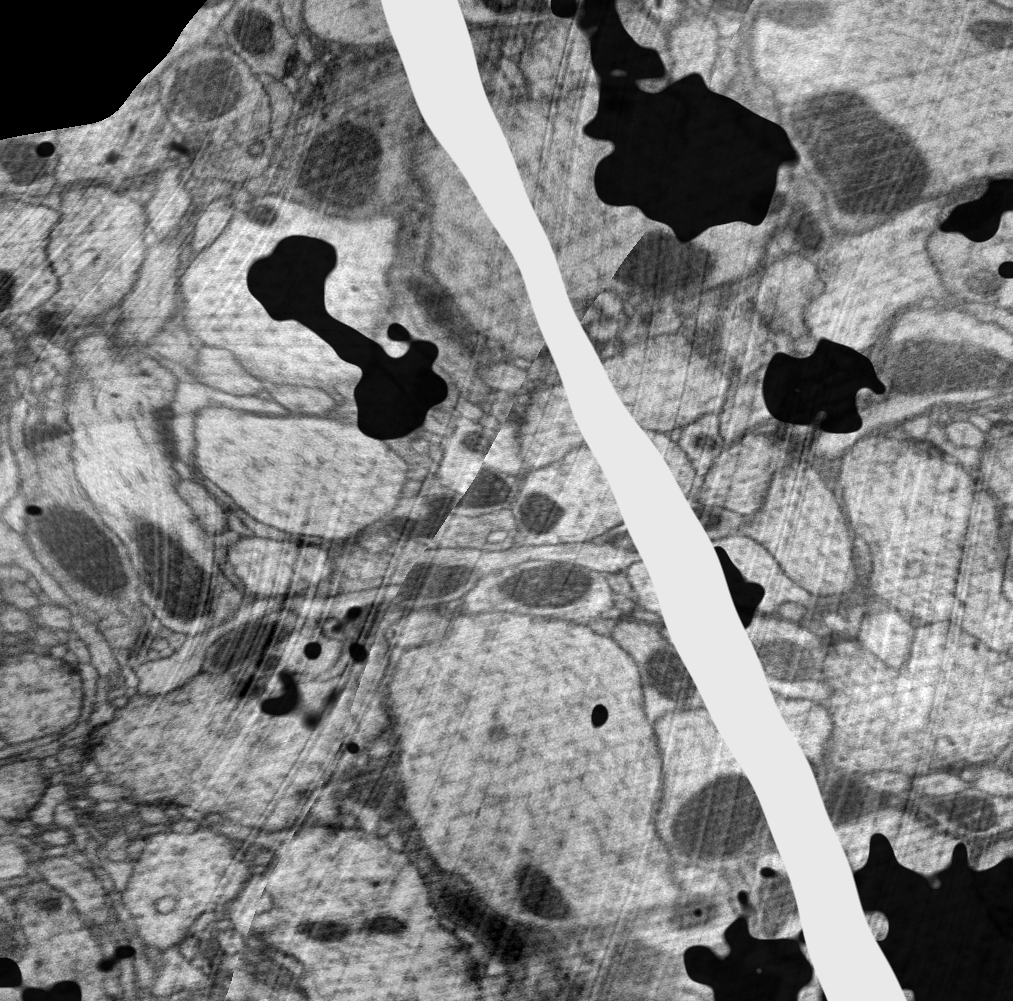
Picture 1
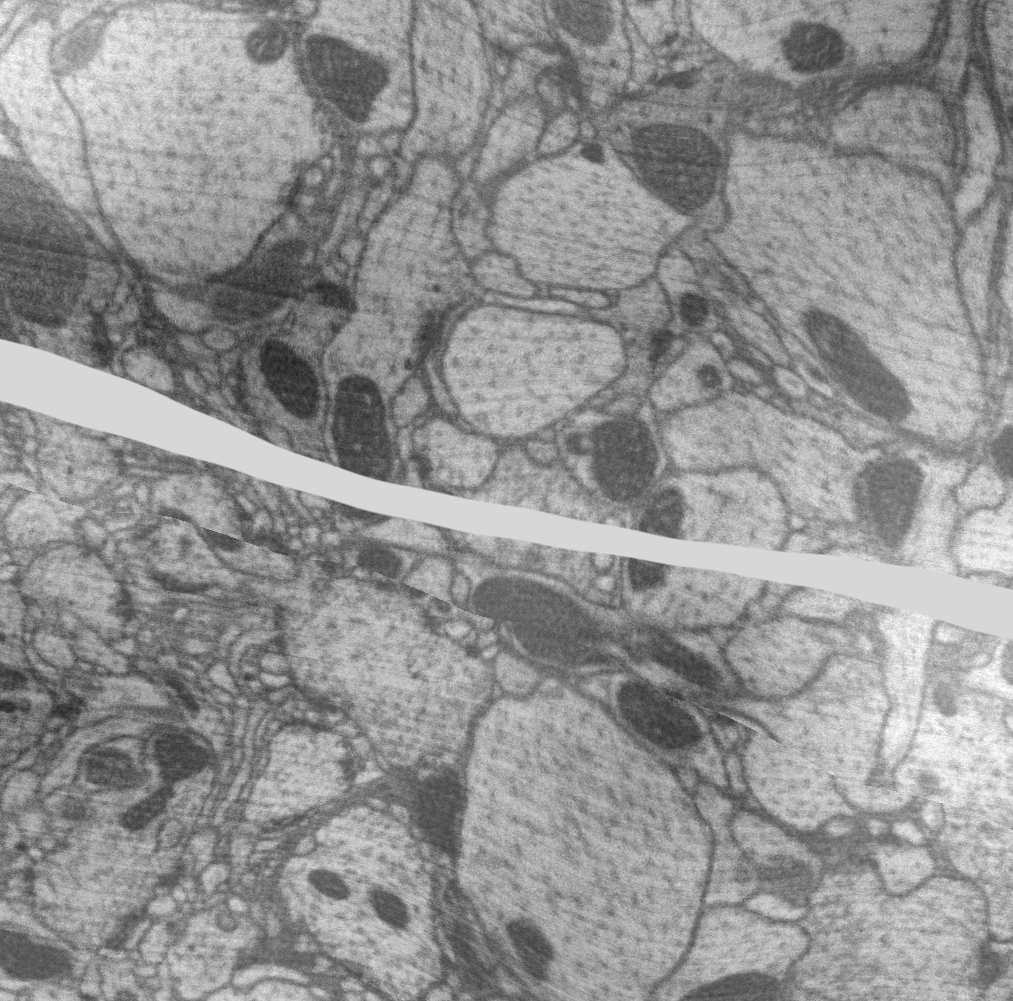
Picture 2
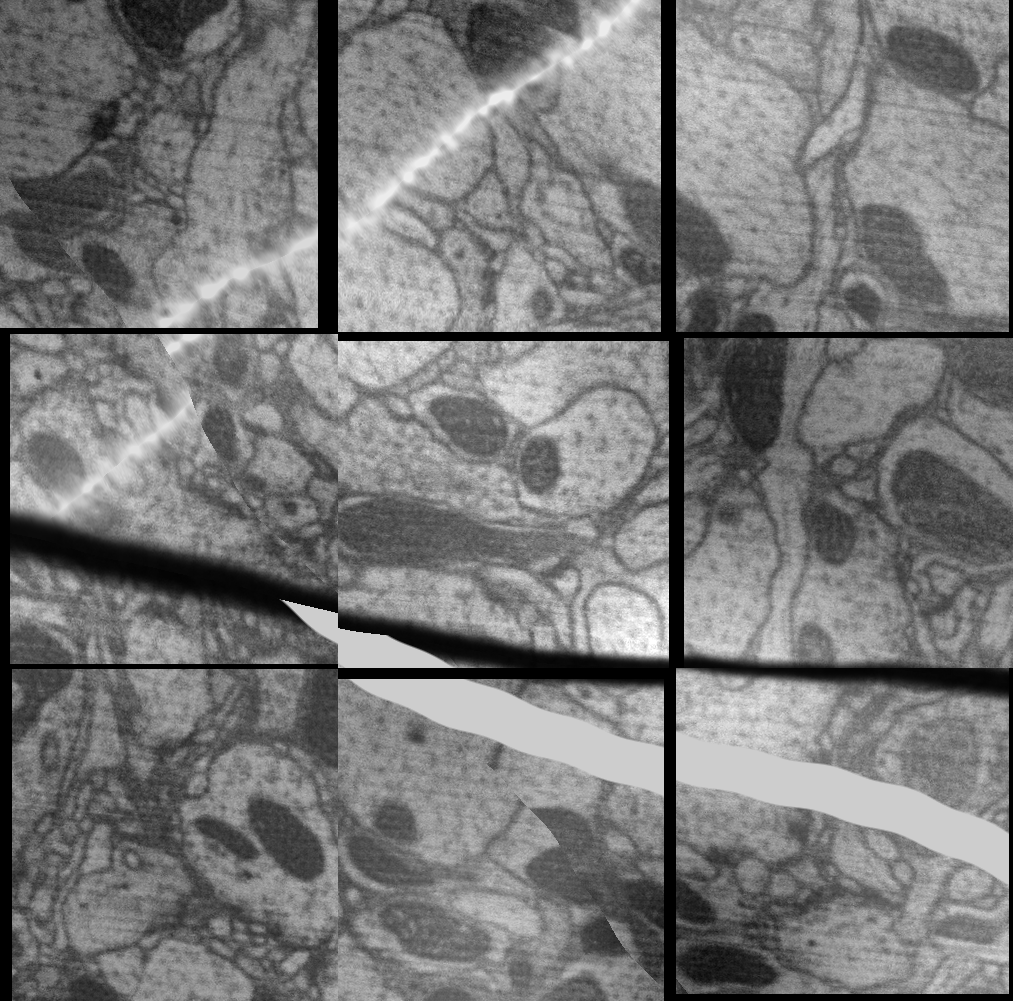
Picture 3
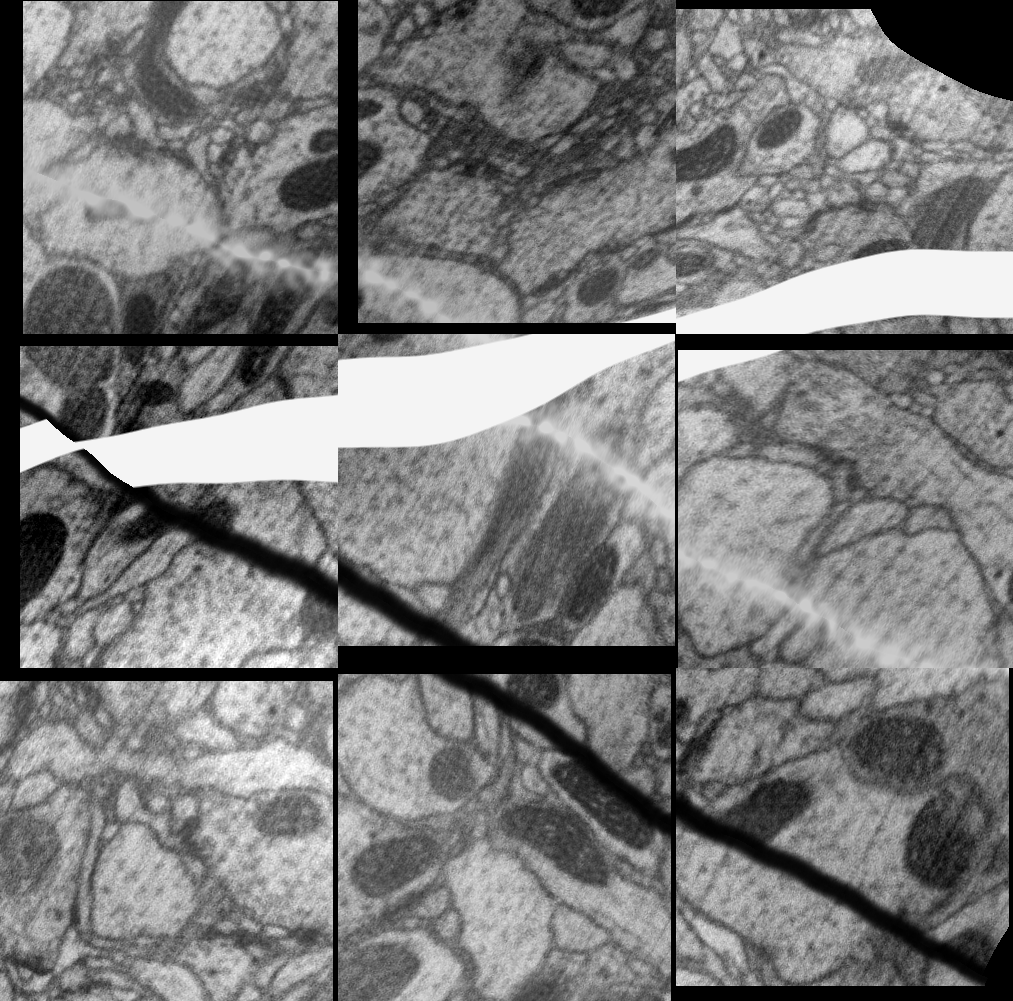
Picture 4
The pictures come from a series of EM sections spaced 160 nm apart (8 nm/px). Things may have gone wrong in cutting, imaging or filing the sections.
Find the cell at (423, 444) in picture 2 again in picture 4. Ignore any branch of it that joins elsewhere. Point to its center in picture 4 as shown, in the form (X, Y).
(687, 438)

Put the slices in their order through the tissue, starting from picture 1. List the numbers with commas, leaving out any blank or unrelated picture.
1, 2, 3, 4

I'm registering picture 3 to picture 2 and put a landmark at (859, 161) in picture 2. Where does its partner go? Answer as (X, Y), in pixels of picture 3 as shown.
(737, 84)

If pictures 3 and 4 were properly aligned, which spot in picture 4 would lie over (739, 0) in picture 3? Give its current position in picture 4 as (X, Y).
(886, 966)

